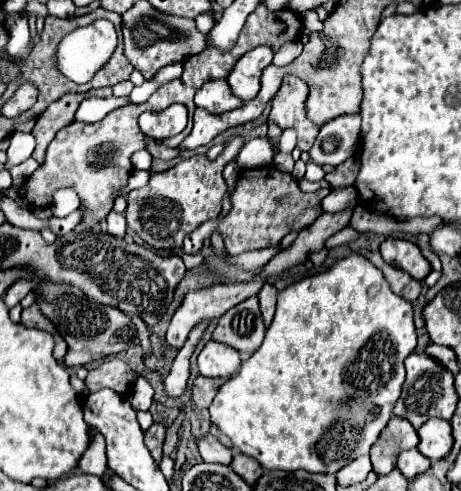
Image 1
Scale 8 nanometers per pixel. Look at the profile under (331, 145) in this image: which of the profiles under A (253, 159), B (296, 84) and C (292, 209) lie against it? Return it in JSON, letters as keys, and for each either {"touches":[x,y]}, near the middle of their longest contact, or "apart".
{"A":"apart","B":{"touches":[315,138]},"C":"apart"}

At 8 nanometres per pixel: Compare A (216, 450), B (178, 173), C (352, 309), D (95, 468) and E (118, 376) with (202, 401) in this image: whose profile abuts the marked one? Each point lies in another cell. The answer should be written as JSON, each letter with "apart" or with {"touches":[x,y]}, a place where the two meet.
{"A":"apart","B":"apart","C":{"touches":[214,395]},"D":"apart","E":"apart"}

